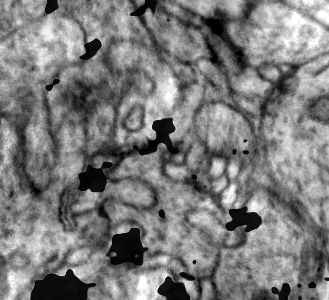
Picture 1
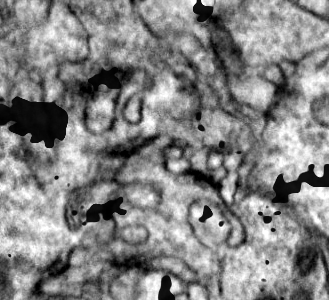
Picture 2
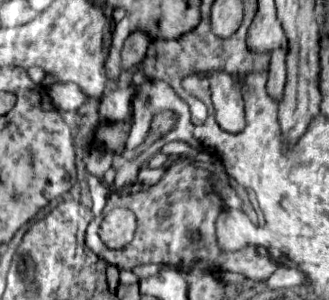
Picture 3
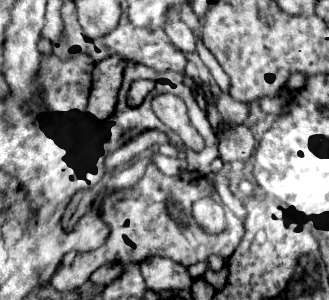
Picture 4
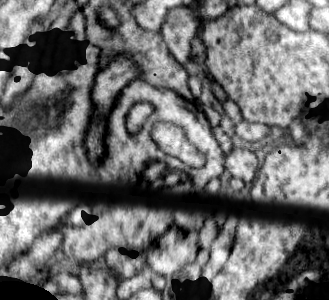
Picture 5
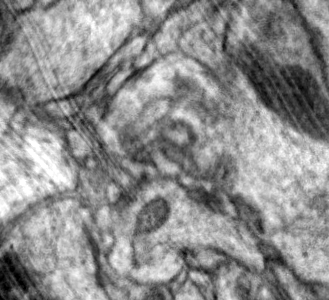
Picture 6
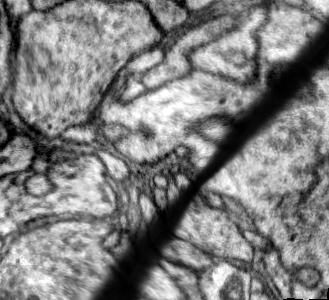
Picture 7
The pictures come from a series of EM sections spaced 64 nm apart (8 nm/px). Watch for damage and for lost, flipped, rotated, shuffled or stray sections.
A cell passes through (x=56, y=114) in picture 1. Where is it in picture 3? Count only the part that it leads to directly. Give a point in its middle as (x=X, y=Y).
(x=278, y=76)

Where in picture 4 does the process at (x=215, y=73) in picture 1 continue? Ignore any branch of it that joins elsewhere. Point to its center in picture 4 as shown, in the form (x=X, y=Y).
(x=175, y=31)

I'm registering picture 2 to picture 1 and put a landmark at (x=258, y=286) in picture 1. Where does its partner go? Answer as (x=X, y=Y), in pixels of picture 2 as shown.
(x=257, y=283)

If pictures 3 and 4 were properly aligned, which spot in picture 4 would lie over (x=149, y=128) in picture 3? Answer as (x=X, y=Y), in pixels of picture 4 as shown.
(x=185, y=117)

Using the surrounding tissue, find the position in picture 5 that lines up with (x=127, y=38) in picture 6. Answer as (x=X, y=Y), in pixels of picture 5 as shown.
(x=208, y=66)

